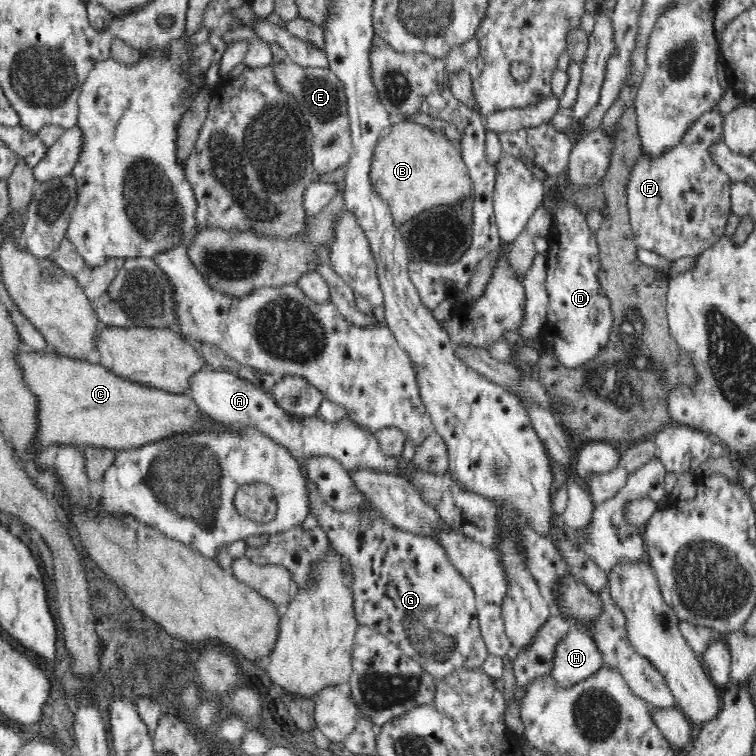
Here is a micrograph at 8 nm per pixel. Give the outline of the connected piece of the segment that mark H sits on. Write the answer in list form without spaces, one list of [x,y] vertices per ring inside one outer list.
[[[572,628],[558,644],[551,674],[550,685],[568,688],[595,674],[603,667],[603,655],[585,632]]]

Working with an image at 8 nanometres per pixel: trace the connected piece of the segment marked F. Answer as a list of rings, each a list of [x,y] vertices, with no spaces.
[[[706,111],[684,133],[682,140],[664,152],[658,160],[649,160],[649,156],[640,154],[640,160],[631,170],[627,182],[627,207],[629,221],[637,248],[655,252],[674,262],[682,256],[703,256],[718,245],[720,238],[724,237],[724,228],[728,216],[732,214],[731,177],[727,175],[716,162],[712,161],[711,148],[720,141],[722,136],[722,113]]]

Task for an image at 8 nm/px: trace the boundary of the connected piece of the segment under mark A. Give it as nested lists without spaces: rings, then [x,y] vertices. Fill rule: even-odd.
[[[203,369],[191,376],[191,387],[188,395],[200,405],[200,410],[219,422],[252,427],[260,434],[268,436],[272,441],[286,447],[300,463],[302,473],[306,475],[305,464],[308,458],[328,455],[340,466],[352,474],[360,469],[384,471],[384,474],[404,477],[410,480],[412,470],[416,466],[403,456],[388,456],[380,448],[378,439],[373,432],[358,426],[350,418],[334,423],[326,422],[318,416],[292,416],[270,394],[269,390],[260,389],[254,383],[233,375],[228,371]]]

